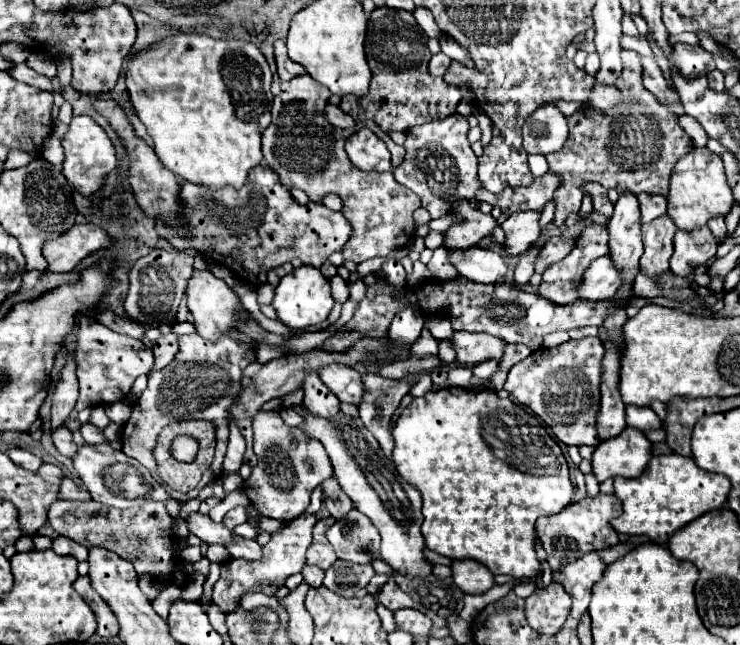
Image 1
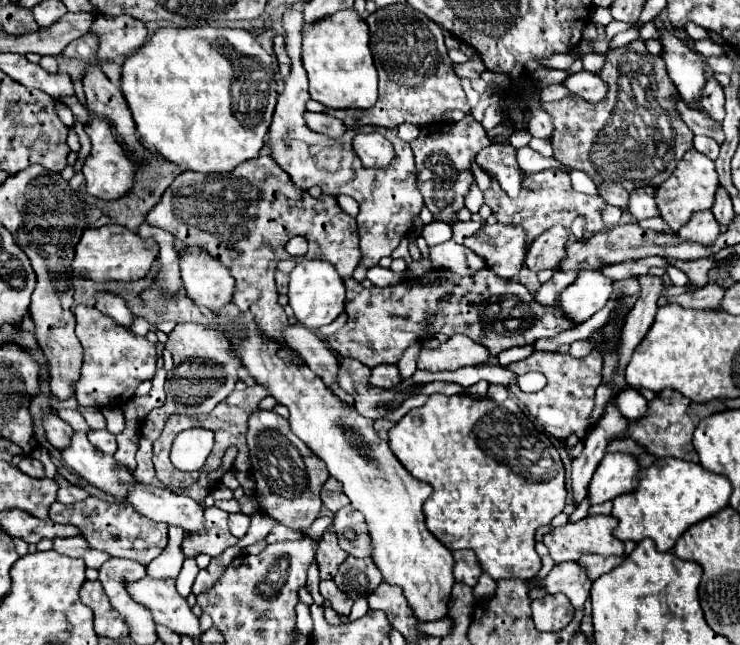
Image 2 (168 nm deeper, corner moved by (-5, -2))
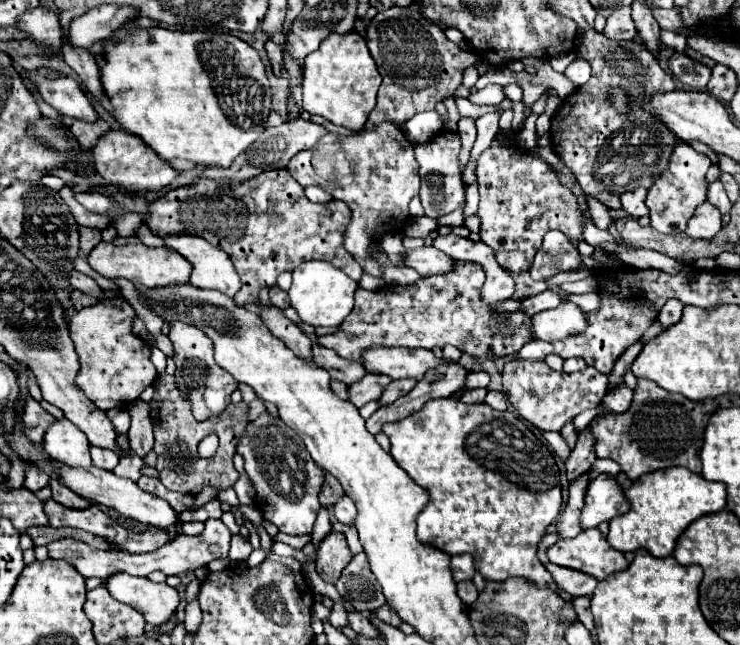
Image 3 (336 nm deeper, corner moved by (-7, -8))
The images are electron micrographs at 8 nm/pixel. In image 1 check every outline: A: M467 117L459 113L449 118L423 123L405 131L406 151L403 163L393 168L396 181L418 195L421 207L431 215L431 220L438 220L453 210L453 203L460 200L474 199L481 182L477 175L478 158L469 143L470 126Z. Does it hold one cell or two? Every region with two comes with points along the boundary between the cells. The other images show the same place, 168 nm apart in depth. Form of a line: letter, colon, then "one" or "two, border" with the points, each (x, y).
A: one

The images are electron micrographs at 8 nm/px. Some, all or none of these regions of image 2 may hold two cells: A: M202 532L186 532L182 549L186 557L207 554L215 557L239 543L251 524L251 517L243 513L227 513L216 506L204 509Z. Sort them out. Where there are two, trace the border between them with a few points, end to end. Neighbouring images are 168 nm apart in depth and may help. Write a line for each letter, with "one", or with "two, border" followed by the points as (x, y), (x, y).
A: two, border (230, 514), (227, 517), (228, 529), (239, 538)

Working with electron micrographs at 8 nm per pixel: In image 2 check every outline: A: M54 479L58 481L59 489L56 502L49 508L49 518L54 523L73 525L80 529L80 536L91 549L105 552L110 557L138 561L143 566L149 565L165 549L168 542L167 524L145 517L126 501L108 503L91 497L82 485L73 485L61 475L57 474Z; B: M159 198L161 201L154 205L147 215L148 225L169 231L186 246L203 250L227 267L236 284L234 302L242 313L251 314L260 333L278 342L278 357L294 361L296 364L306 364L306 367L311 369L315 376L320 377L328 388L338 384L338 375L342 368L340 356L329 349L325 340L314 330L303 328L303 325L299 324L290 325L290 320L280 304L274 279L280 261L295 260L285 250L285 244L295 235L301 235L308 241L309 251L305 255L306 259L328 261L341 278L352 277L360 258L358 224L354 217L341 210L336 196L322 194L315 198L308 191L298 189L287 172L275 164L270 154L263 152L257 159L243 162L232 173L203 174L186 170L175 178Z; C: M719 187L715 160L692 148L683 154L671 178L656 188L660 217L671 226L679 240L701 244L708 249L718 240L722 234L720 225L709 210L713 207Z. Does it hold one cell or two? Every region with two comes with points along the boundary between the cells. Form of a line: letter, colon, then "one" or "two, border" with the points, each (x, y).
A: two, border (89, 496), (70, 503), (56, 502)
B: two, border (290, 326), (287, 326), (282, 331), (282, 336), (303, 362)
C: two, border (708, 211), (698, 212), (686, 225), (675, 233)

